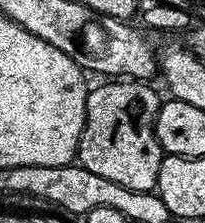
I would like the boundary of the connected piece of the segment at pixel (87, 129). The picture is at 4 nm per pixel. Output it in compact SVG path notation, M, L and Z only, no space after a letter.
M143 80L100 82L103 82L100 86L92 85L87 92L87 111L79 141L78 165L89 168L89 172L94 172L96 176L101 176L105 180L113 180L113 184L121 184L121 188L129 188L133 192L154 191L165 157L155 135L155 121L161 105L161 97L159 98L158 92L151 87L151 84Z

